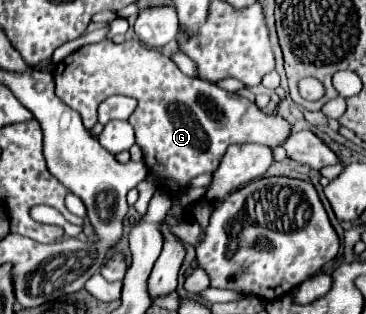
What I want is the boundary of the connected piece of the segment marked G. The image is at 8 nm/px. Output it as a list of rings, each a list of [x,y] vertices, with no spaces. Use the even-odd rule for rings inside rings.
[[[106,39],[94,45],[86,45],[74,51],[72,55],[68,55],[64,61],[60,61],[54,67],[52,77],[56,85],[56,95],[62,99],[62,103],[66,103],[70,109],[80,113],[86,129],[92,129],[94,123],[98,121],[98,105],[108,95],[124,93],[124,95],[136,97],[138,107],[128,121],[136,131],[136,143],[142,147],[144,163],[148,165],[148,171],[152,175],[172,179],[170,183],[164,185],[164,189],[168,189],[170,193],[176,193],[178,189],[182,189],[196,175],[214,173],[230,143],[260,143],[274,149],[278,145],[284,145],[292,133],[292,125],[284,117],[268,115],[262,109],[258,109],[254,101],[248,101],[238,93],[226,93],[214,83],[184,75],[174,61],[170,61],[158,49],[150,49],[138,43],[136,39],[124,41],[124,43],[114,43]]]

